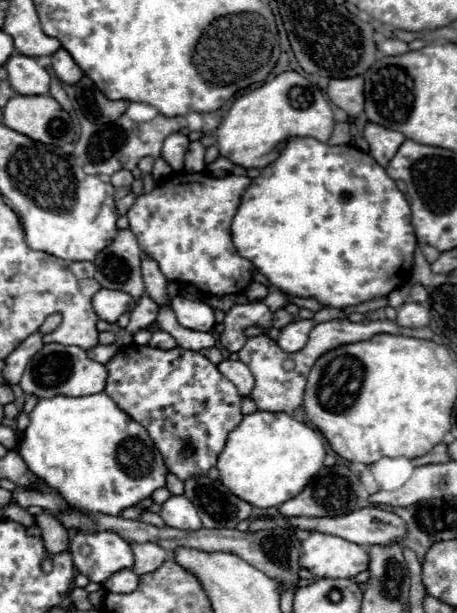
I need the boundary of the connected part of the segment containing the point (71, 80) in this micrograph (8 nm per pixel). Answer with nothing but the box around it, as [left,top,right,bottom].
[53,48,83,84]

